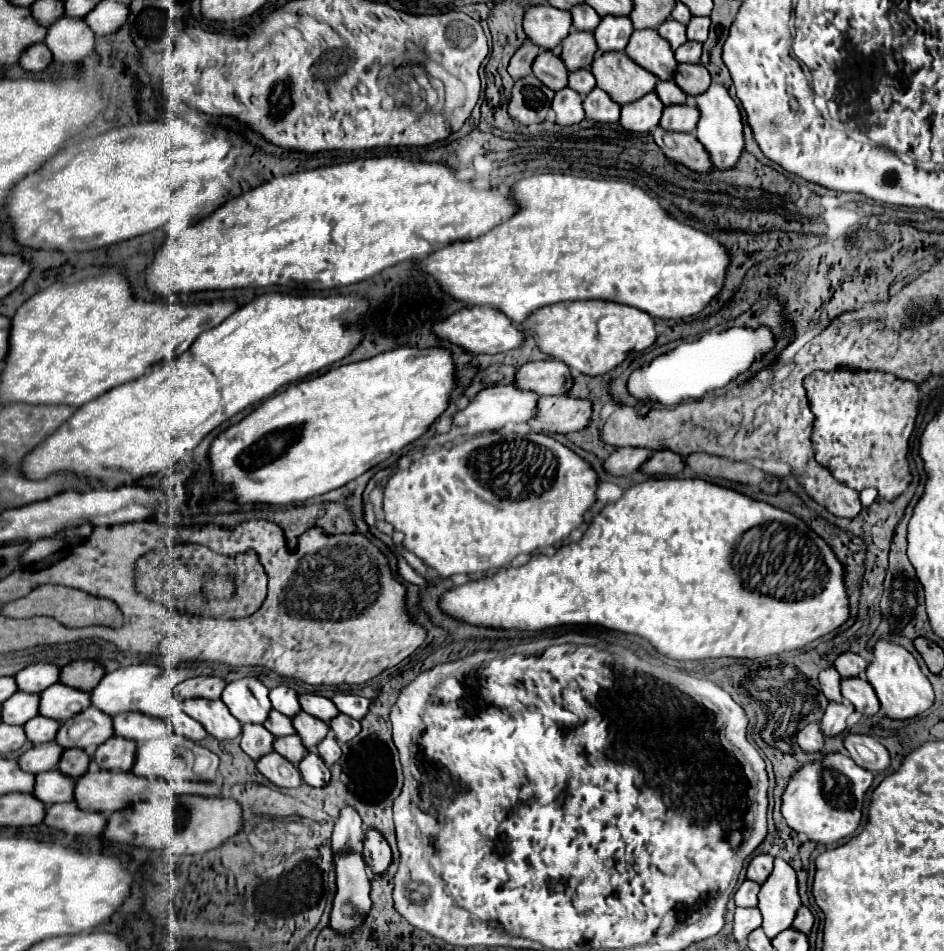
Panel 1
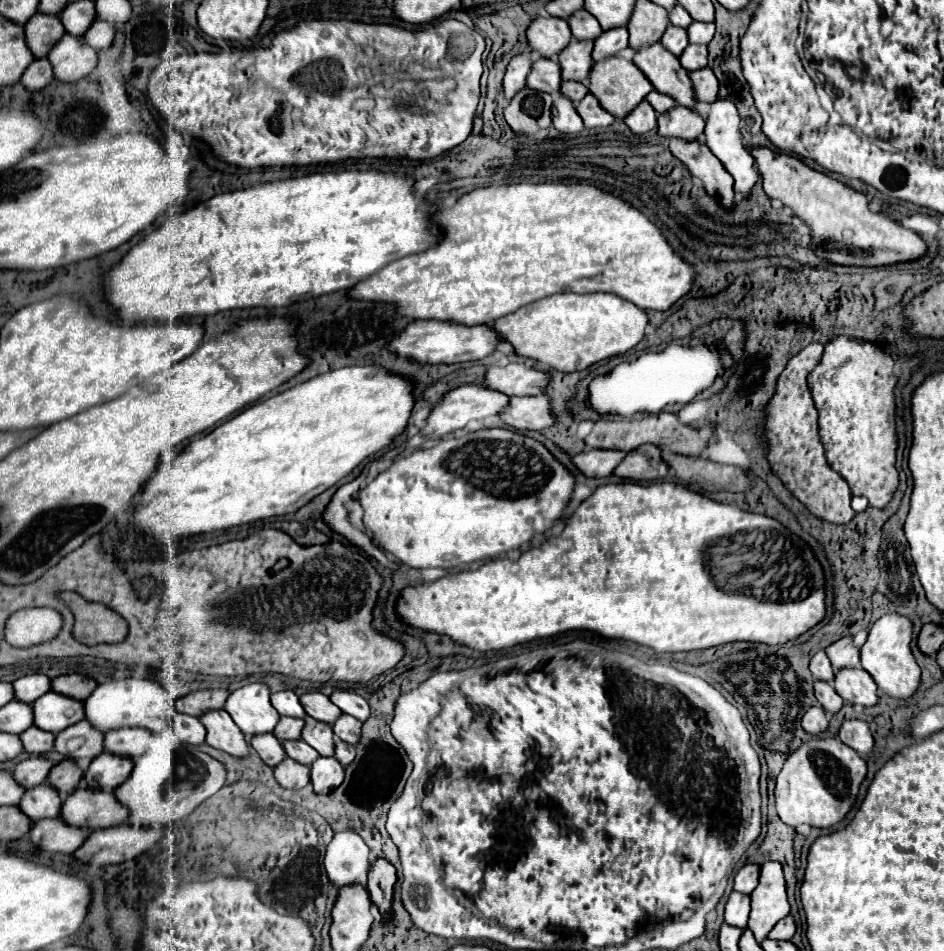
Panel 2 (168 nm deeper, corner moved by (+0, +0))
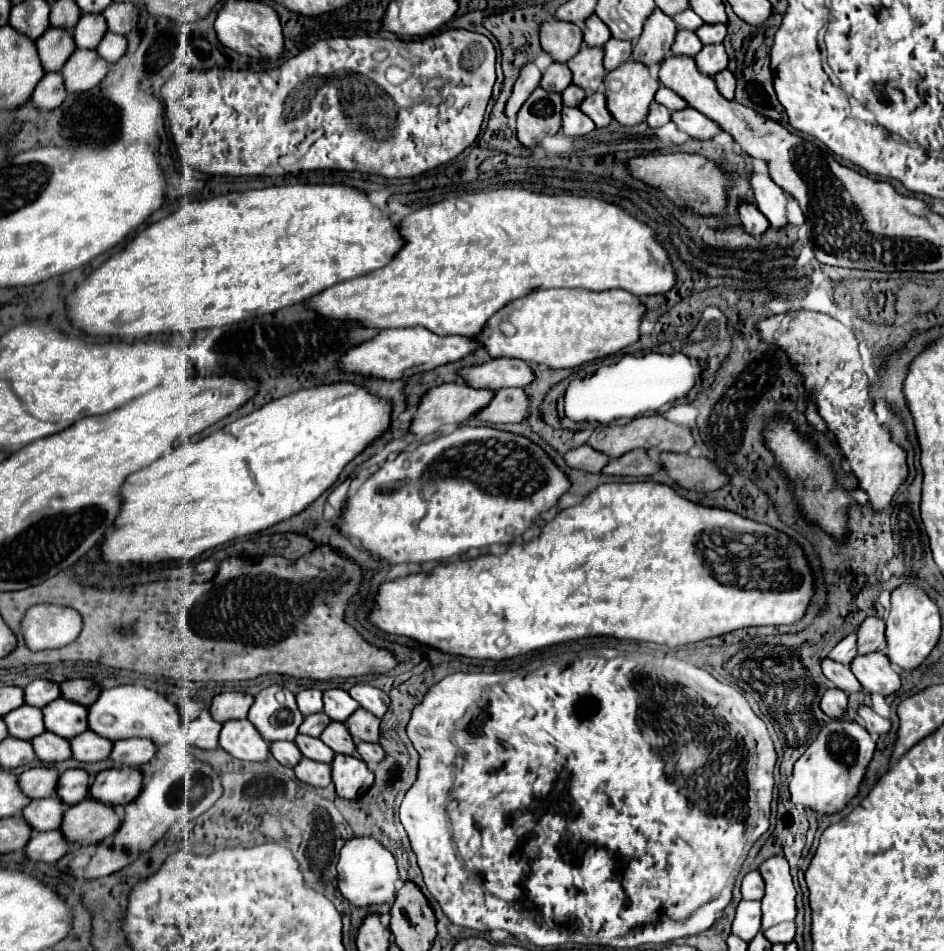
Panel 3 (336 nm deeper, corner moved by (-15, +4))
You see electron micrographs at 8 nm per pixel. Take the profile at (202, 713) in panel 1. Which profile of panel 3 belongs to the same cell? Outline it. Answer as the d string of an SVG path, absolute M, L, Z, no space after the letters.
M229 720L223 724L219 746L227 754L245 762L265 762L269 756L269 744L249 720Z

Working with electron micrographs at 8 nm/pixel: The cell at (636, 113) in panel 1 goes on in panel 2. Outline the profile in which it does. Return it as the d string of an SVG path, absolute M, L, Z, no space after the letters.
M642 100L626 118L624 118L624 124L634 132L634 134L644 134L652 128L656 128L656 112L654 108L650 106L648 100Z

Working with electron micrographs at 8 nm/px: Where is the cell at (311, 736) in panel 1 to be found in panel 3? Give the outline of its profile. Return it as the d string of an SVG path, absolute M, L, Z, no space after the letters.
M331 722L323 734L321 740L335 752L335 754L353 754L355 744L351 740L351 734L347 732L347 726L343 722Z

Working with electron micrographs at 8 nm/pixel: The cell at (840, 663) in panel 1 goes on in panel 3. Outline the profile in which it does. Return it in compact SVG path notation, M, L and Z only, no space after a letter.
M877 616L865 618L857 636L859 636L859 654L879 652L879 650L887 648L883 618L877 618Z

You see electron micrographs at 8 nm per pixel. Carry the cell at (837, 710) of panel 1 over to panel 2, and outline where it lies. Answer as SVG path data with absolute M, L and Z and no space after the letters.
M816 680L814 682L814 694L816 694L820 706L826 710L828 716L836 714L844 706L844 700L836 694L836 690L834 690L832 684L824 684L824 682Z

